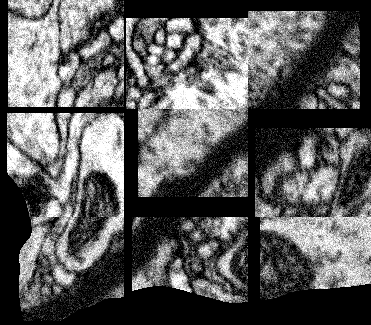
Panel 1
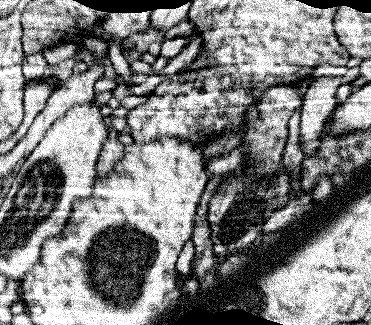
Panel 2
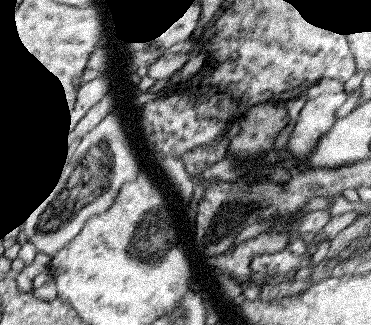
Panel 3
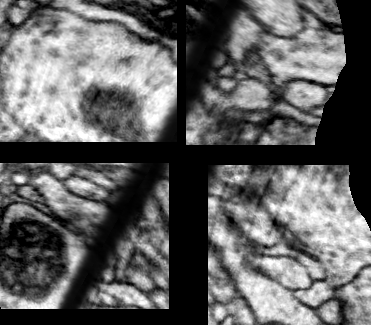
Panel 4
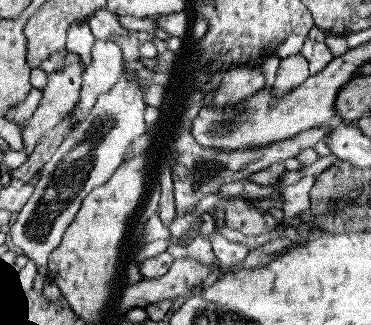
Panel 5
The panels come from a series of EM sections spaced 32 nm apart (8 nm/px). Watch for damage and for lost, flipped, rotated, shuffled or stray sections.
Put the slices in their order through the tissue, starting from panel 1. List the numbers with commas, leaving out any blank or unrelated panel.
1, 2, 3, 4, 5

